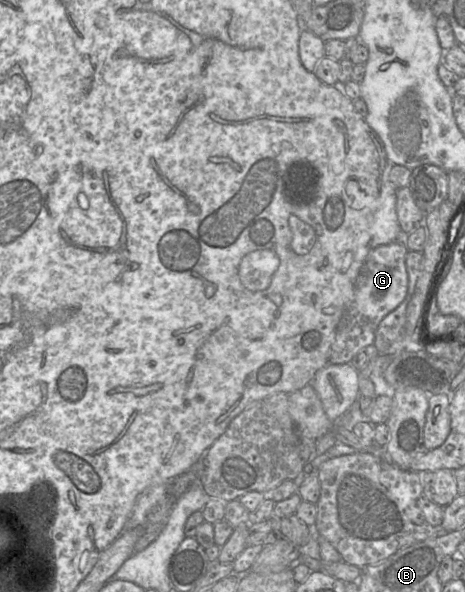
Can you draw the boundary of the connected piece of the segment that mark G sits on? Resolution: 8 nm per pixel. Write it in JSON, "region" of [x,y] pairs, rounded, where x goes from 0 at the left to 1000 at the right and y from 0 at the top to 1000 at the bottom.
{"region":[[[865,397],[858,405],[811,416],[794,426],[768,468],[759,503],[725,547],[708,613],[751,613],[774,591],[804,581],[806,563],[822,539],[849,524],[875,500],[877,463],[871,434],[877,424]]]}

